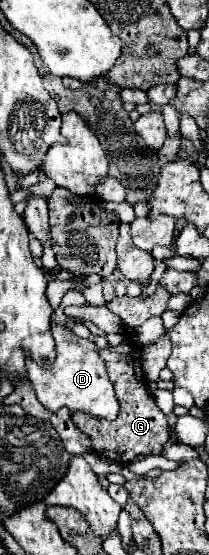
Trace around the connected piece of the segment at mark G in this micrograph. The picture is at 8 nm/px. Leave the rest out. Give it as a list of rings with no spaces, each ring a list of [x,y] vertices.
[[[124,343],[120,347],[100,349],[100,355],[106,361],[108,375],[112,379],[116,395],[120,397],[120,405],[122,405],[120,417],[116,421],[96,421],[94,417],[84,417],[84,413],[76,413],[76,417],[72,417],[74,425],[92,439],[92,451],[96,455],[104,459],[112,459],[120,465],[128,465],[134,457],[160,455],[164,443],[170,439],[168,423],[166,423],[166,415],[158,409],[154,397],[148,393],[140,365],[140,353],[130,343]]]

